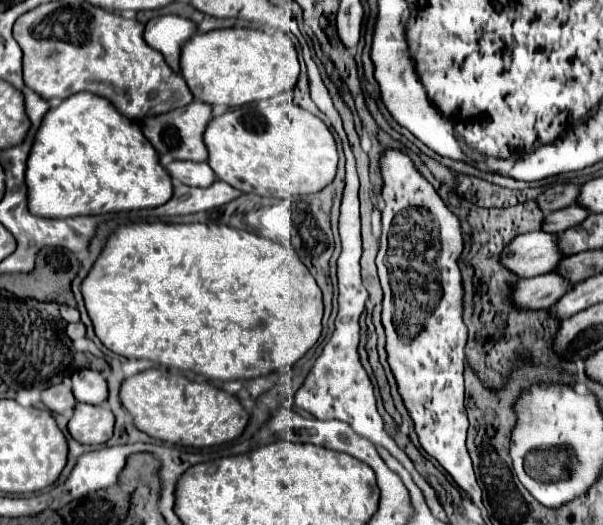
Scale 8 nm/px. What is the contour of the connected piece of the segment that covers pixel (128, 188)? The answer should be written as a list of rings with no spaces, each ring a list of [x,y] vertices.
[[[89,92],[73,94],[61,106],[47,112],[31,148],[25,182],[29,184],[29,210],[43,218],[75,218],[157,208],[173,196],[171,176],[159,164],[159,154],[143,136],[141,128],[113,108],[113,102]]]

